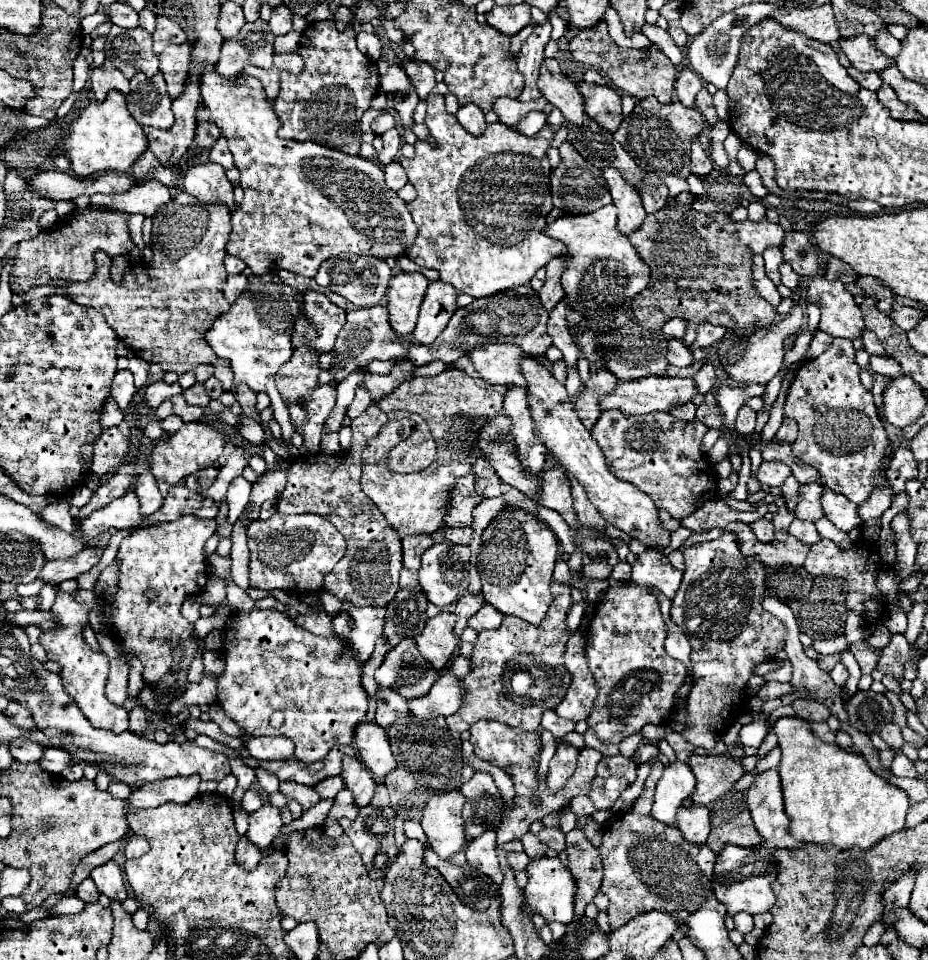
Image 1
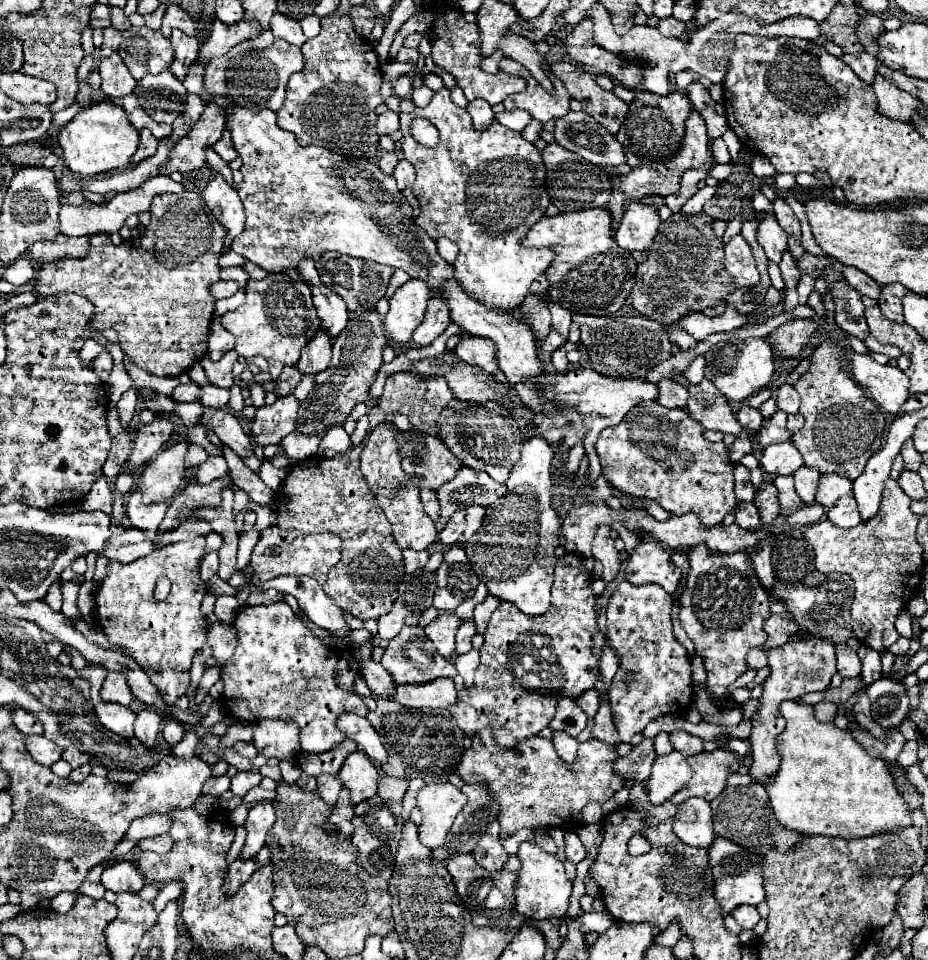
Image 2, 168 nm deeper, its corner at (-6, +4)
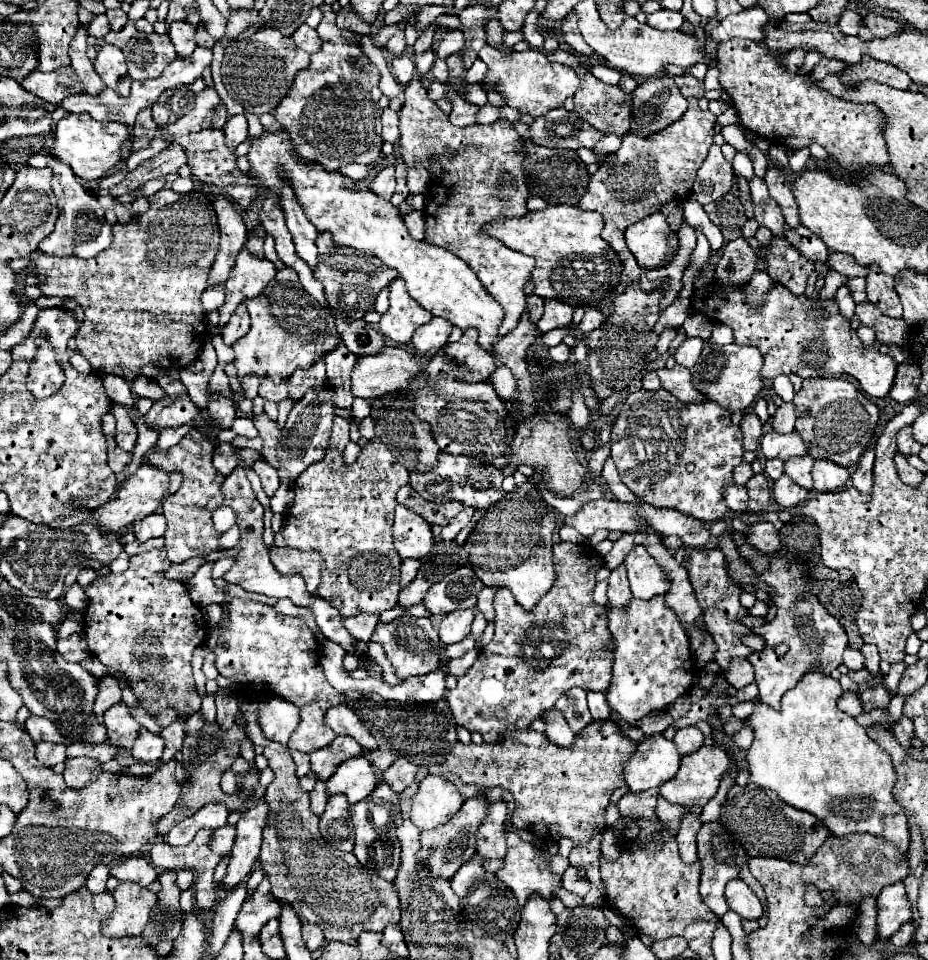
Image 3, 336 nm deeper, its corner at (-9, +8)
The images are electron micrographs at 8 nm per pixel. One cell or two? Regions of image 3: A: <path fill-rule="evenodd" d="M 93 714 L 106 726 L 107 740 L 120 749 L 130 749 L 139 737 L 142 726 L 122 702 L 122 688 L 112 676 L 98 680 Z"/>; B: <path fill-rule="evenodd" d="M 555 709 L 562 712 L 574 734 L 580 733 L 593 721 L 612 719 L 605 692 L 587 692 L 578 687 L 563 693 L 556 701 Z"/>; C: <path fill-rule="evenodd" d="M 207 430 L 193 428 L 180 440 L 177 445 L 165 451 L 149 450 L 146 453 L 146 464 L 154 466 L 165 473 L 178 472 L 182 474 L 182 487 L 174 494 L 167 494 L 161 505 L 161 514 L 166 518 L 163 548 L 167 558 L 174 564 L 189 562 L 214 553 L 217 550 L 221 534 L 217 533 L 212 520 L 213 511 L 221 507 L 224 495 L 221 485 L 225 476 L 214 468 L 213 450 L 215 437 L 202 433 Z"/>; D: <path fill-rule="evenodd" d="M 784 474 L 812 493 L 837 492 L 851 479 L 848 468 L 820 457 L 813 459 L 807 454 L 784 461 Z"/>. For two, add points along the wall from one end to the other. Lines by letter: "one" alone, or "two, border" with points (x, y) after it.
A: two, border (121, 702), (113, 704), (105, 712), (102, 716), (102, 722)
B: two, border (587, 692), (586, 704), (593, 720)
C: one
D: two, border (814, 459), (810, 471), (814, 492)

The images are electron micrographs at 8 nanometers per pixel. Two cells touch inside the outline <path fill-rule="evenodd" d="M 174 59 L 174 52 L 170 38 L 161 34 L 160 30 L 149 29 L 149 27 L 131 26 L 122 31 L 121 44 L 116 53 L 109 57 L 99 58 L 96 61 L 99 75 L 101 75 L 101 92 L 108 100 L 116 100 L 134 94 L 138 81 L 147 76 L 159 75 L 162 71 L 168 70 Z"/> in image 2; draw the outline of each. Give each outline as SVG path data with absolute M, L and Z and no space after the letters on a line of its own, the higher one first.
M131 26L129 29L122 31L121 44L116 52L137 82L147 74L159 75L162 71L168 70L174 59L170 38L161 34L160 30L149 29L146 26Z
M112 53L109 57L96 61L99 75L101 75L101 92L108 100L116 100L134 94L138 82L135 80L127 65L120 59L119 54Z

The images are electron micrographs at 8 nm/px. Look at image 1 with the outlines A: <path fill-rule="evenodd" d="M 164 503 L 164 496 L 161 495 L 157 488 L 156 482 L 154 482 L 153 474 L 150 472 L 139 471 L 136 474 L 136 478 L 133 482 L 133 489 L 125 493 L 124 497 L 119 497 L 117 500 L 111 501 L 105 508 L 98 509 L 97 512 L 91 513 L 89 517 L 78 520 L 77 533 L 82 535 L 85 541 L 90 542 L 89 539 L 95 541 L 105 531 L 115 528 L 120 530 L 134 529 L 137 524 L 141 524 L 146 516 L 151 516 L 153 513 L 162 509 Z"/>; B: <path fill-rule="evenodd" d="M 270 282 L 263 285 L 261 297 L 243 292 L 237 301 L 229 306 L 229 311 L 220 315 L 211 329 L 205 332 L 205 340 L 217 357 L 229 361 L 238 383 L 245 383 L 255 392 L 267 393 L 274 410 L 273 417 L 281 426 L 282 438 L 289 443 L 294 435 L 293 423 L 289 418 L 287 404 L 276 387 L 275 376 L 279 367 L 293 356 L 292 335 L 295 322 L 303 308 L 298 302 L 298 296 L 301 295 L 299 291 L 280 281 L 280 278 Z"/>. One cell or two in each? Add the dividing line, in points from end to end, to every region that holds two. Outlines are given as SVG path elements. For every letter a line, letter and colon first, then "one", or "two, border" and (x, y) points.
A: two, border (133, 489), (137, 497), (138, 510), (145, 516)
B: one

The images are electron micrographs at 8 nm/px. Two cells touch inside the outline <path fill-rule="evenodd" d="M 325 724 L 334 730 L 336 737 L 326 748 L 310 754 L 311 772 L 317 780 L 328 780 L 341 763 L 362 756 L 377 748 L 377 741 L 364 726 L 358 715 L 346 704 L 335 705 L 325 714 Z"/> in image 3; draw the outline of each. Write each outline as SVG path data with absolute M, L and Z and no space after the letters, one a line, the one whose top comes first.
M346 704L335 705L325 714L325 724L334 730L336 736L350 736L361 745L362 750L370 752L377 748L377 741L370 730L364 726L358 715Z
M336 736L326 748L317 749L310 754L311 772L314 772L317 780L328 780L338 769L341 763L353 757L366 754L361 745L350 736Z

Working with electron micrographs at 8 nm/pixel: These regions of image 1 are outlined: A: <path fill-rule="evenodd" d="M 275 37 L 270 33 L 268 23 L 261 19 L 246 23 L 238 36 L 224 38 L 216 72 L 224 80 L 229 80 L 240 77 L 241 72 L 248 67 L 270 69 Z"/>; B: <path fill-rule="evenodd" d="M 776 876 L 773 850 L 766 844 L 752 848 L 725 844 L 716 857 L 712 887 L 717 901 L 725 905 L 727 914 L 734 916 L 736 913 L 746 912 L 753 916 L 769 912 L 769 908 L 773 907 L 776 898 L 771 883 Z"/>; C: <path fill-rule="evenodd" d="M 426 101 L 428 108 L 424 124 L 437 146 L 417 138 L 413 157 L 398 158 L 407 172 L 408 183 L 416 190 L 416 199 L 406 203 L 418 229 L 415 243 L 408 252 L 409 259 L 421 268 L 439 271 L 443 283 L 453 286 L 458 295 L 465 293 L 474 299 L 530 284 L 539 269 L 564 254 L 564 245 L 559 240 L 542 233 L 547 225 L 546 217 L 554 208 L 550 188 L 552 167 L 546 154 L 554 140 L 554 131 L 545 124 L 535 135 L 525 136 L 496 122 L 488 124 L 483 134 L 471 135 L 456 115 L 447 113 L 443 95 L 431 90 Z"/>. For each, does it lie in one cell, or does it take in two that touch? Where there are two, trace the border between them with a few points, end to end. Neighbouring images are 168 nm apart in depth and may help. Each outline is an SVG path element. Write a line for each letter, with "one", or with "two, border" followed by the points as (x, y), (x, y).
A: one
B: one
C: one

